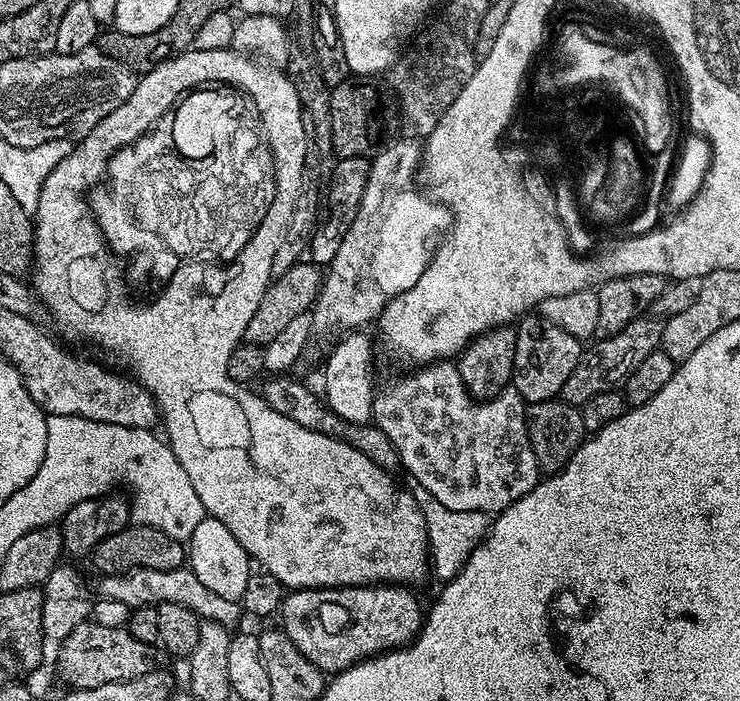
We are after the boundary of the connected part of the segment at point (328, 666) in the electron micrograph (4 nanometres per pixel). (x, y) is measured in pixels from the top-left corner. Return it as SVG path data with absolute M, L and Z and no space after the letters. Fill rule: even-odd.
M360 584L357 588L298 588L285 595L279 615L284 616L282 627L290 642L294 642L294 646L298 646L298 650L302 650L302 654L318 666L318 670L335 674L345 672L369 656L403 648L416 639L422 623L422 608L420 612L420 604L412 592L415 591L394 584Z

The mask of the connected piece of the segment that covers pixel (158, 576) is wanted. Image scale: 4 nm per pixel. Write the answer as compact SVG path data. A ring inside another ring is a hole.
M187 566L174 570L133 568L132 571L120 572L117 576L101 575L99 579L99 595L103 598L114 598L114 602L126 602L129 610L154 608L161 604L186 606L186 610L194 610L194 614L201 621L218 622L229 630L235 629L235 624L242 617L242 608L237 601L214 594L214 590L209 590L205 584L198 582L198 574L194 574Z

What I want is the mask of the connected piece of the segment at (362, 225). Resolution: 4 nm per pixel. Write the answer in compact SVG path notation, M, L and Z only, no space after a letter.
M403 139L394 141L389 148L382 149L380 153L377 151L371 157L370 174L362 202L358 206L358 214L354 214L354 222L350 222L350 230L346 230L346 238L342 238L338 254L334 254L332 263L327 265L316 303L310 309L312 330L317 337L326 335L328 331L336 332L339 328L360 330L368 326L364 324L371 320L373 323L395 296L401 296L410 290L410 286L414 286L414 282L418 282L418 278L422 278L434 245L452 227L451 212L431 195L423 196L416 189L416 176L418 180L422 168L422 148L415 139Z

